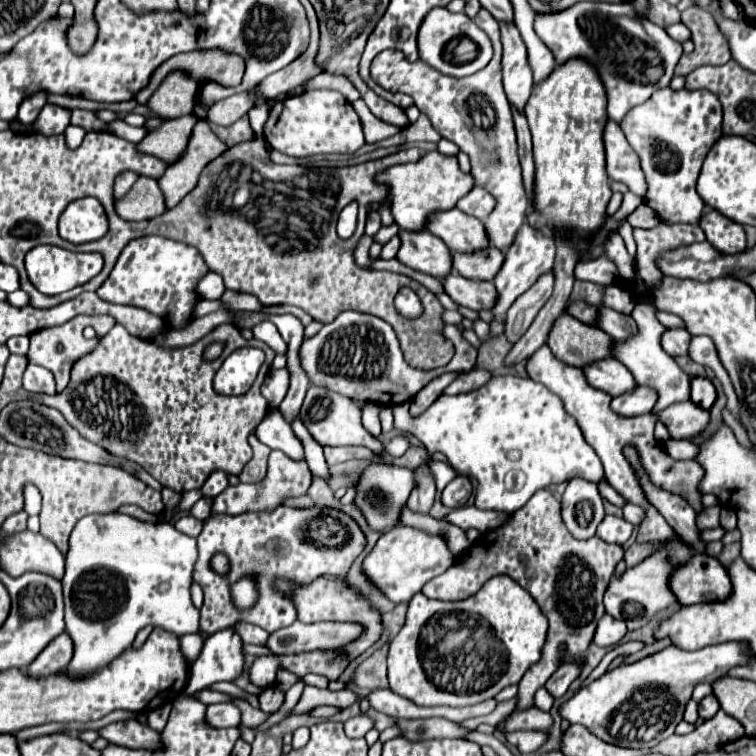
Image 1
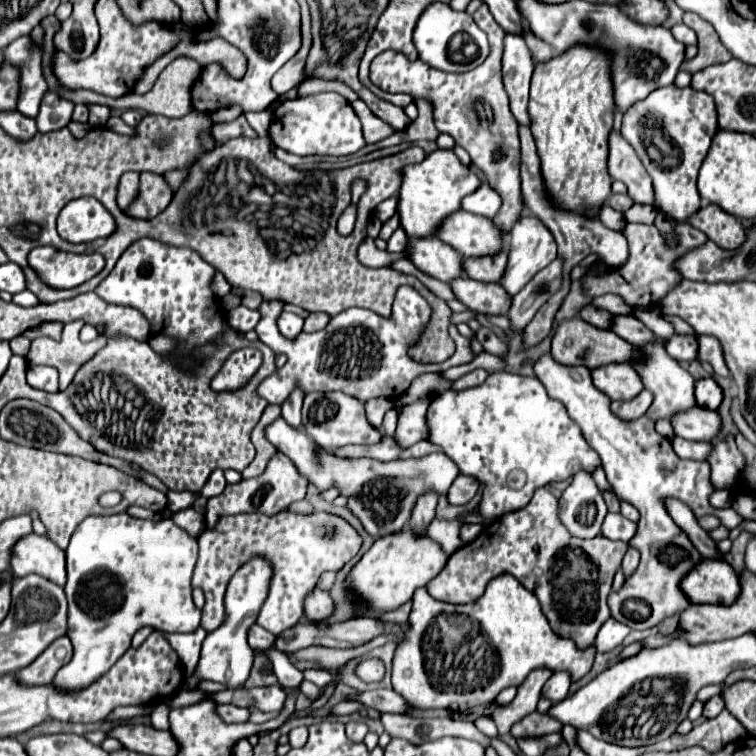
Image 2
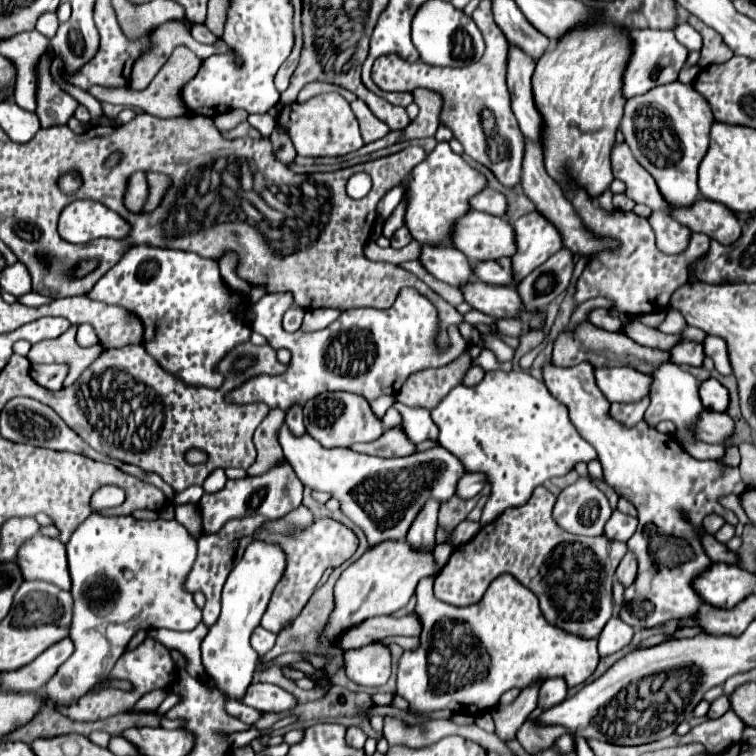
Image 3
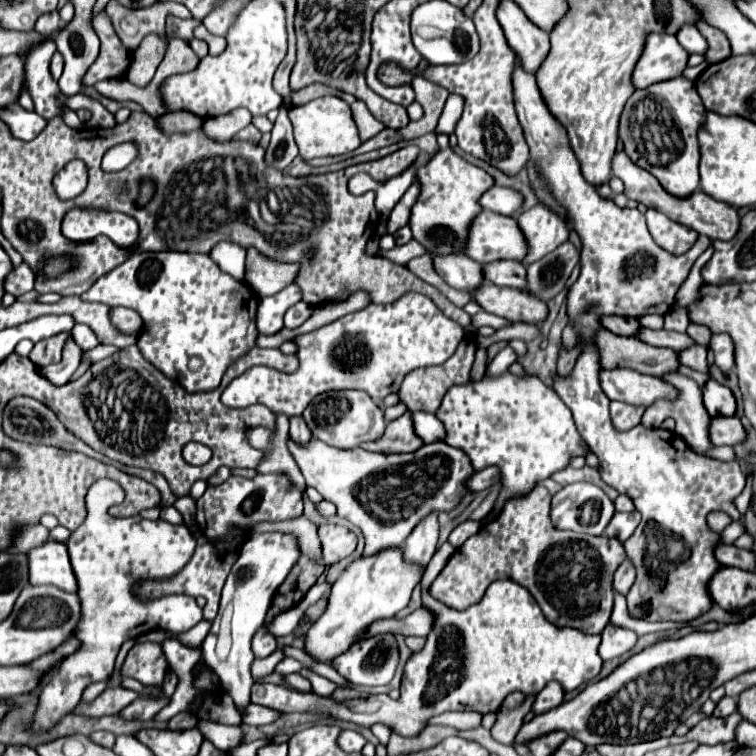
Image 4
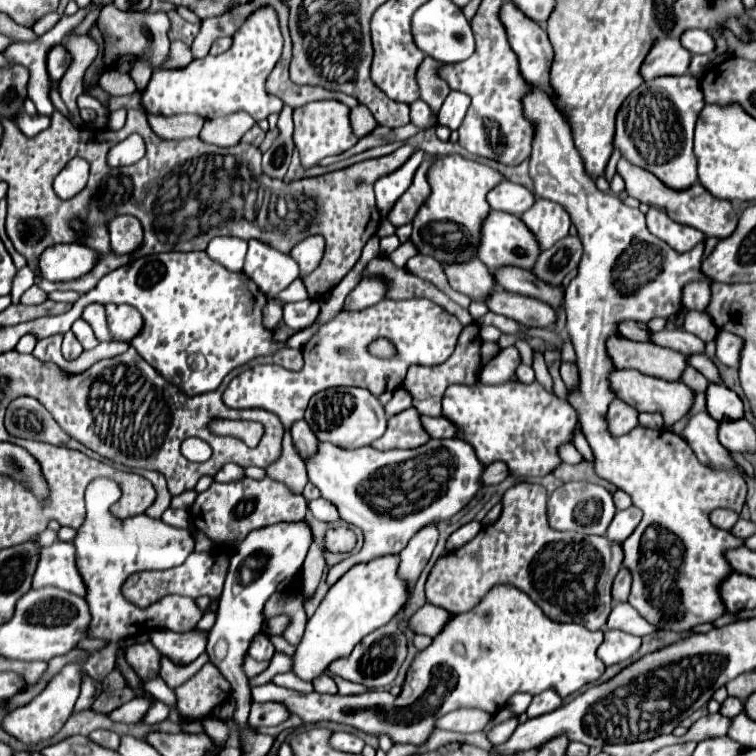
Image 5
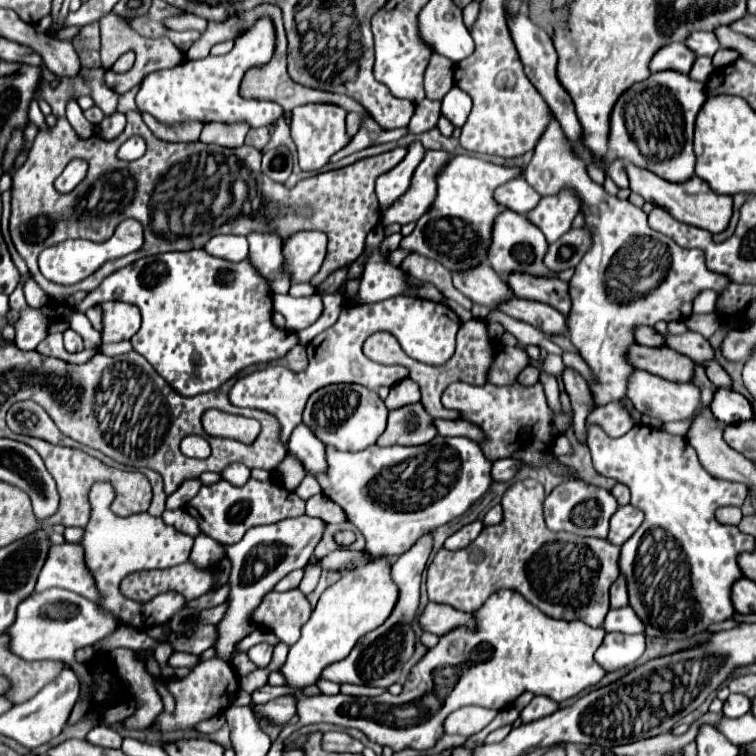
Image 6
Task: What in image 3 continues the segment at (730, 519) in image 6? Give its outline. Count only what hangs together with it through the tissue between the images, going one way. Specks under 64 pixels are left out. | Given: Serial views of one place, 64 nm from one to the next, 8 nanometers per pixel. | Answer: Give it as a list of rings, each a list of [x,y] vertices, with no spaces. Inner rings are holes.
[[[710,514],[710,516],[706,516],[704,518],[704,530],[708,532],[708,534],[716,534],[722,526],[724,526],[724,518],[722,516],[718,516],[718,514]]]

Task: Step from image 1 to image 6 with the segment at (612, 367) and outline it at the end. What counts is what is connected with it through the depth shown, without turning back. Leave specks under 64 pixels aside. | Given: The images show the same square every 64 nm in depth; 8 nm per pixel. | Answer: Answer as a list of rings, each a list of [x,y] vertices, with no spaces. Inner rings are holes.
[[[636,370],[632,374],[626,396],[634,402],[638,412],[642,412],[646,416],[660,418],[662,422],[678,422],[678,420],[696,418],[696,412],[702,406],[698,386],[694,386],[694,384],[676,384],[676,382],[658,378],[656,374],[650,374],[650,372],[644,372],[644,370]]]

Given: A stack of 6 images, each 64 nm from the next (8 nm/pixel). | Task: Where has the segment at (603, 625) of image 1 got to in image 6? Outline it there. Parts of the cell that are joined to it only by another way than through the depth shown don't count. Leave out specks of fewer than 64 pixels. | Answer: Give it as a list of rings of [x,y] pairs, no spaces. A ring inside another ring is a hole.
[[[610,632],[596,650],[594,658],[606,672],[614,672],[630,664],[636,664],[644,650],[646,650],[644,634]]]

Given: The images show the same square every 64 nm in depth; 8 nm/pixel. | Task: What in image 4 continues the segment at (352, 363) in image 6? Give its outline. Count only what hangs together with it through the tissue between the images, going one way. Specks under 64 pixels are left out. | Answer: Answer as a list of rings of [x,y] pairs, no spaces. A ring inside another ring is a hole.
[[[416,292],[404,294],[394,304],[370,304],[364,310],[346,314],[346,320],[338,320],[338,328],[324,328],[324,334],[316,340],[294,338],[300,358],[296,372],[282,374],[280,382],[254,382],[238,376],[222,392],[222,402],[230,408],[264,404],[274,414],[292,418],[300,416],[310,400],[326,390],[354,388],[368,392],[380,404],[384,396],[398,392],[410,370],[444,364],[454,354],[462,336],[464,328],[446,318],[430,298]]]

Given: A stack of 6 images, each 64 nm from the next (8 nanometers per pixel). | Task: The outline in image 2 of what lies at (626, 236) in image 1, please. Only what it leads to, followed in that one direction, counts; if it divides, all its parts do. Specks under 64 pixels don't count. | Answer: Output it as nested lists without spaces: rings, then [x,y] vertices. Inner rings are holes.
[[[607,203],[601,207],[599,219],[607,228],[614,231],[621,231],[626,224],[624,215],[612,209]]]

